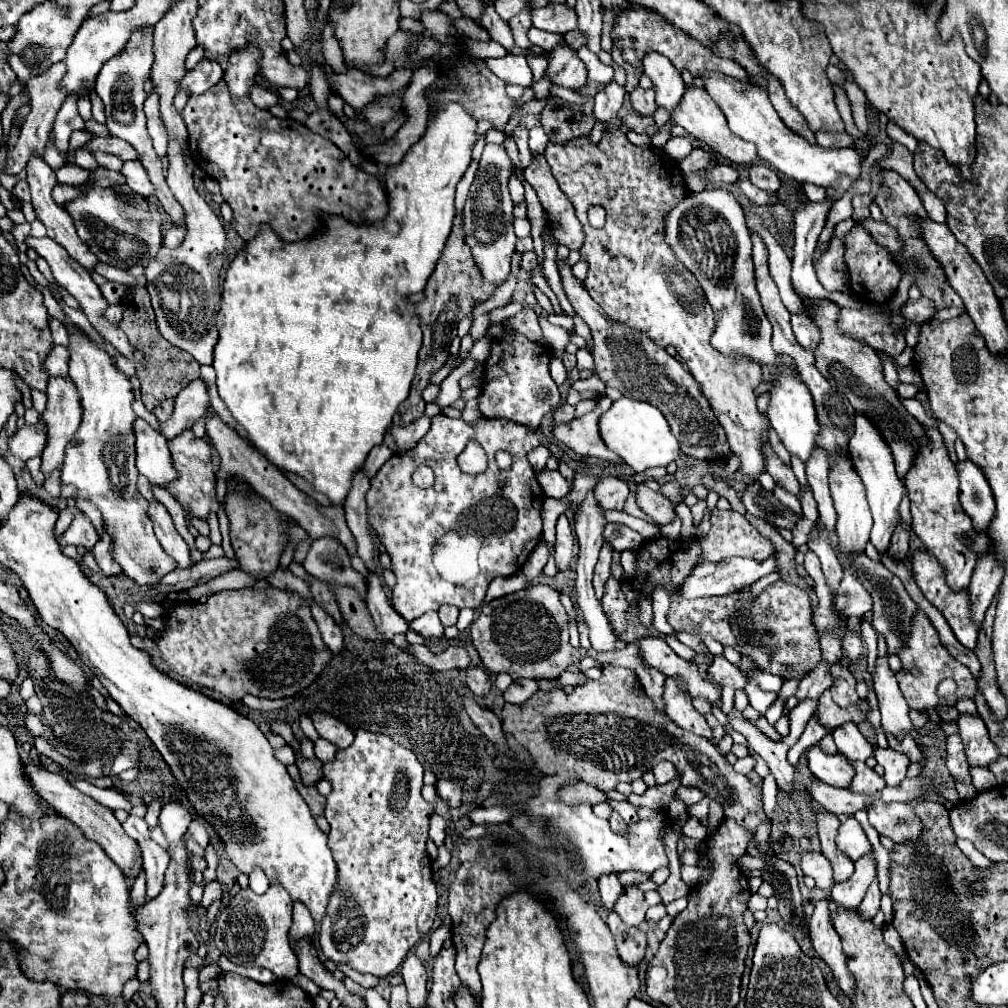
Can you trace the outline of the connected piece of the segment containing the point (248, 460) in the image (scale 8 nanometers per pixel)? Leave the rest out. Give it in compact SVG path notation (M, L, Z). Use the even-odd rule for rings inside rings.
M212 415L206 423L206 433L212 441L212 447L216 447L216 451L220 453L220 459L222 459L222 469L216 473L216 498L219 502L220 509L217 512L219 528L222 535L222 548L224 550L224 556L229 559L235 559L235 553L233 551L230 535L229 535L229 520L227 518L224 509L224 499L226 492L224 492L224 479L226 475L240 475L242 479L248 481L248 485L252 485L252 489L262 495L264 499L270 499L270 503L274 505L274 509L282 511L284 515L292 517L298 521L300 527L306 529L306 533L312 537L312 539L318 539L318 537L324 537L324 535L332 535L336 539L340 539L344 543L344 547L348 549L348 555L354 557L356 555L356 547L354 547L354 535L350 535L350 529L346 525L346 519L344 519L344 511L342 507L322 507L318 505L312 497L308 497L306 493L302 493L300 489L296 489L282 473L278 467L274 467L268 459L264 459L256 449L252 449L244 439L238 437L238 433L234 433L234 429L230 429L228 425L224 425L220 421L218 415Z

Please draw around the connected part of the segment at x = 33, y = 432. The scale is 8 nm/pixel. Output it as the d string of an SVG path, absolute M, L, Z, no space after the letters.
M40 421L34 427L24 425L22 429L16 431L16 435L10 439L10 449L14 451L16 457L22 461L32 459L42 455L42 449L46 445L46 433L44 433L44 423Z

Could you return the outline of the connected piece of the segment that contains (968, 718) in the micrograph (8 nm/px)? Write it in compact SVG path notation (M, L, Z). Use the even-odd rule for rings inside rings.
M960 713L958 733L966 747L966 757L972 767L988 767L998 759L998 749L988 737L988 729L978 713Z

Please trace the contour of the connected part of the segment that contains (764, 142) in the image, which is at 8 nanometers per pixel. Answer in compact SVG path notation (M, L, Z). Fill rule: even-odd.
M698 75L704 81L704 89L712 99L718 103L722 113L726 115L728 127L732 133L740 135L742 139L756 145L758 157L768 161L772 167L782 171L784 175L796 179L798 183L814 183L814 185L830 185L838 173L846 173L852 177L852 181L860 179L860 167L862 159L856 149L824 149L820 145L810 145L806 139L798 137L794 131L790 131L778 113L772 109L772 103L768 101L768 93L752 83L738 83L736 79L730 79L728 75Z

